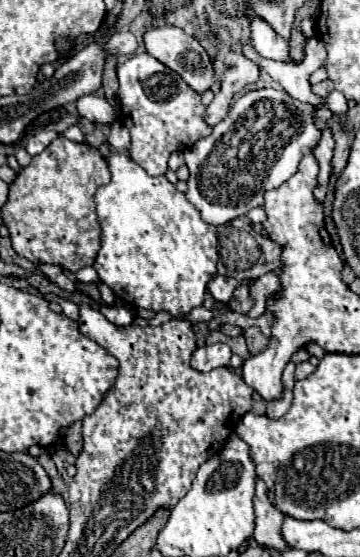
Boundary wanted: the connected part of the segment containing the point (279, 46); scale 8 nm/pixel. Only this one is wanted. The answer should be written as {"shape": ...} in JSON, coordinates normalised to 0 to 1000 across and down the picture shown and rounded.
{"shape":[[[697,32],[697,57],[703,86],[731,104],[753,104],[764,111],[792,111],[803,104],[803,79],[775,61],[764,61],[764,54],[753,54],[731,32]]]}

